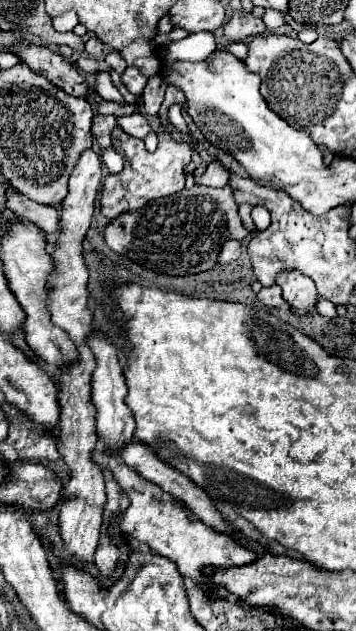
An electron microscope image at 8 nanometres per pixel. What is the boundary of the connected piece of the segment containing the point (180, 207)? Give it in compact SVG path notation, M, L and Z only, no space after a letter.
M194 185L108 221L104 227L104 241L114 253L124 255L150 271L178 277L212 269L226 239L244 239L250 235L246 227L236 227L234 223L236 201L230 185L222 189Z

